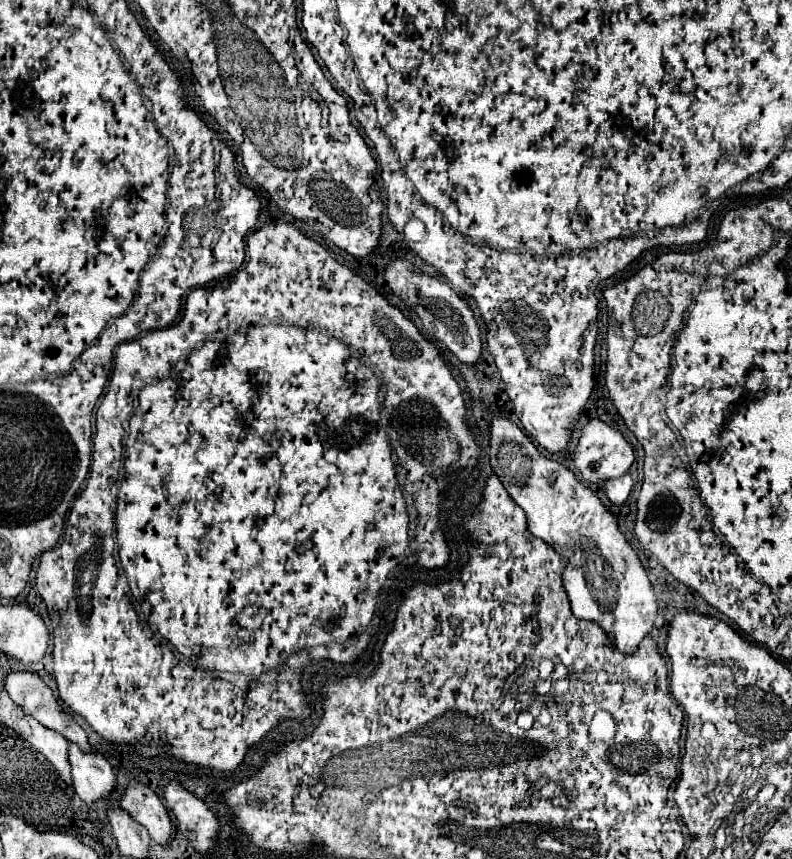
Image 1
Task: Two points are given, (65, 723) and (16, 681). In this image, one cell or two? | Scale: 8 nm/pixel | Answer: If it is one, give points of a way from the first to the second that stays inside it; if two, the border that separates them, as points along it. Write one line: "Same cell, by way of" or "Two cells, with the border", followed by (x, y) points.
Same cell, by way of (43, 702)

